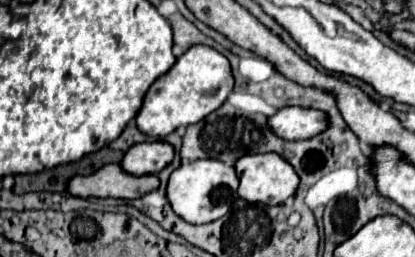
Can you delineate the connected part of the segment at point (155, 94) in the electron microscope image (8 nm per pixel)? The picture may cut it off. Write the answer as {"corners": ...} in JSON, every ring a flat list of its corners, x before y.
{"corners":[[192,45,182,53,176,63,160,75,148,89,144,103,136,115,136,125,150,137,164,137,180,125,192,125,216,111,234,87,234,77,228,59,212,47]]}

